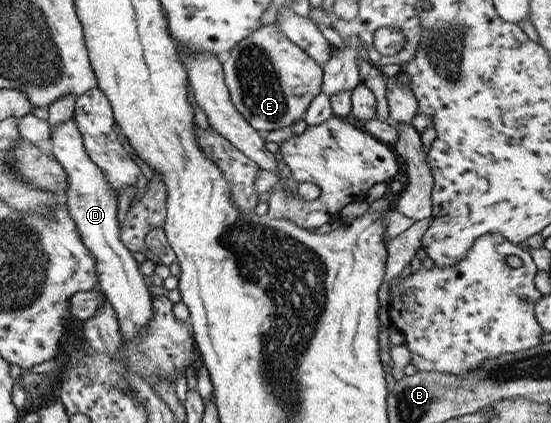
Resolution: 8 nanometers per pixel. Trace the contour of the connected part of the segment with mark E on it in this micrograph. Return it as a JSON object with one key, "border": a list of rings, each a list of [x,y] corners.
{"border":[[[273,24],[259,26],[221,59],[223,79],[235,110],[257,133],[281,129],[301,119],[321,90],[322,66],[289,41]]]}

